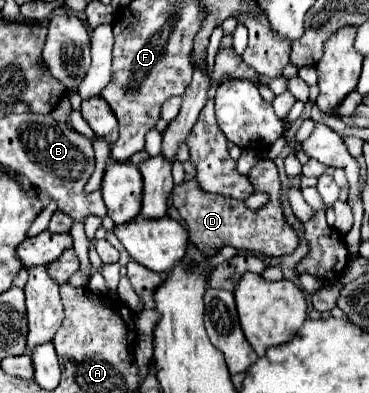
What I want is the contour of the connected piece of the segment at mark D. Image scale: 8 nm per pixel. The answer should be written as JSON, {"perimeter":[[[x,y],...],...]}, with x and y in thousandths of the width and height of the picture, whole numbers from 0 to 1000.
{"perimeter":[[[702,407],[696,422],[675,438],[675,458],[691,473],[691,489],[729,489],[729,519],[702,534],[680,539],[659,514],[637,504],[615,504],[599,494],[566,494],[534,478],[528,458],[496,463],[469,478],[469,524],[485,534],[491,555],[501,560],[512,580],[512,606],[528,626],[539,626],[550,641],[572,646],[583,631],[631,626],[642,636],[686,636],[724,656],[740,651],[772,651],[789,646],[805,631],[805,595],[778,570],[762,539],[762,463],[751,443],[751,422],[729,407]]]}

